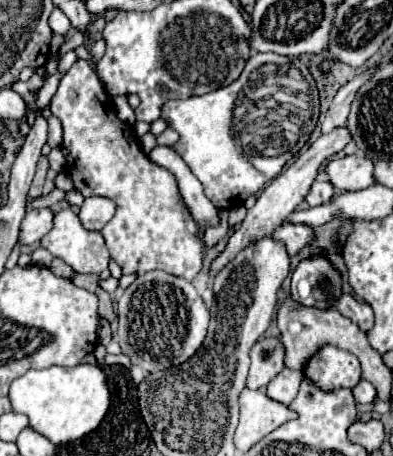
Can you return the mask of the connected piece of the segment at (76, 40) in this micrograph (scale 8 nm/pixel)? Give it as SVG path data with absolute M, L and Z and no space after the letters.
M77 31L68 41L66 41L58 50L57 56L58 58L62 58L64 54L66 54L70 50L74 50L77 46L80 46L84 43L84 34L82 32Z

